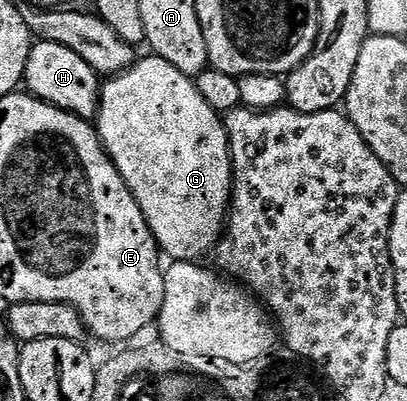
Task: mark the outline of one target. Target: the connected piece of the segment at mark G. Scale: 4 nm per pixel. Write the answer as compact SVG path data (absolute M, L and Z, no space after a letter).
M146 55L143 61L142 58L135 60L134 64L126 72L111 76L101 86L98 98L96 128L98 138L102 140L106 153L112 159L116 171L120 171L128 191L132 191L132 195L136 199L136 203L140 207L140 211L144 215L152 235L158 240L159 250L165 256L167 253L170 259L174 261L197 262L199 259L202 259L198 257L204 256L205 253L207 256L214 246L218 244L218 239L222 236L226 227L226 219L230 211L230 193L234 190L234 172L230 162L230 140L226 134L223 118L212 107L208 107L208 103L204 103L204 95L200 95L197 84L195 84L192 78L180 71L176 71L176 67L172 67L172 63L168 63L164 59L153 55Z

